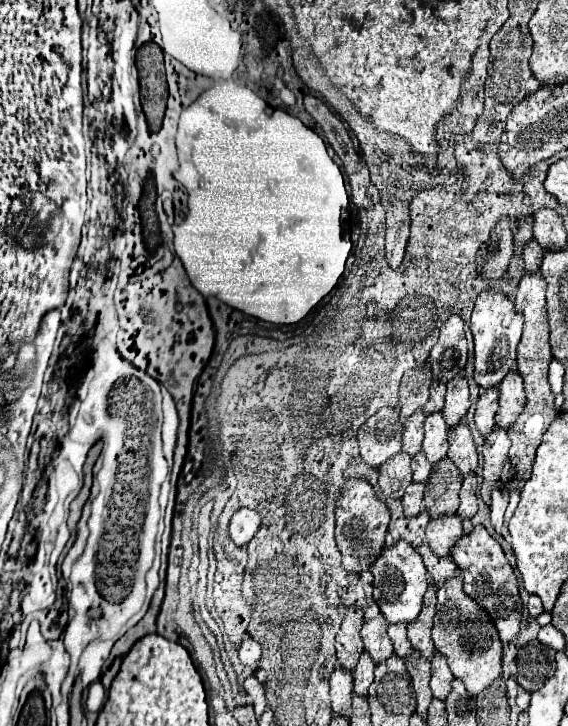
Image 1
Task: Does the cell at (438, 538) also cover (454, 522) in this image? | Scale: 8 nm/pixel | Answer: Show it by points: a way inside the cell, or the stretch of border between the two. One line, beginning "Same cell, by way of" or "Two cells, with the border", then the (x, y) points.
Same cell, by way of (449, 533)

